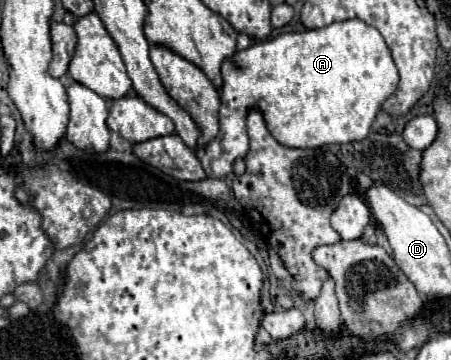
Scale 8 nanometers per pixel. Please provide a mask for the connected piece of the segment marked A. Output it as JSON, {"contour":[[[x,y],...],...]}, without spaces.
{"contour":[[[360,19],[332,23],[322,29],[302,31],[302,33],[282,33],[268,41],[250,45],[244,51],[238,51],[234,57],[228,57],[222,63],[222,107],[220,107],[220,133],[212,139],[204,157],[200,157],[202,167],[208,177],[226,177],[232,173],[232,165],[238,157],[248,153],[248,135],[246,135],[246,117],[248,111],[258,109],[264,115],[266,127],[272,137],[292,149],[316,149],[332,143],[352,143],[368,135],[370,125],[380,111],[380,103],[388,99],[398,85],[398,71],[390,57],[390,49],[382,35],[366,25]]]}

